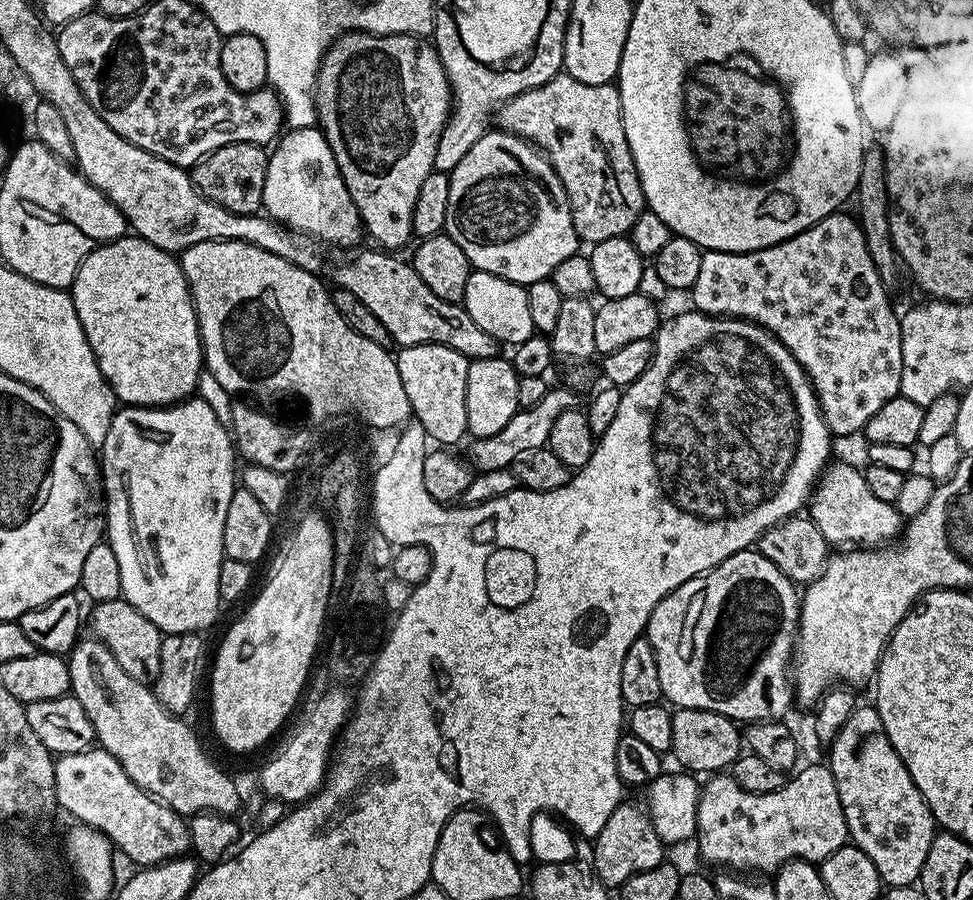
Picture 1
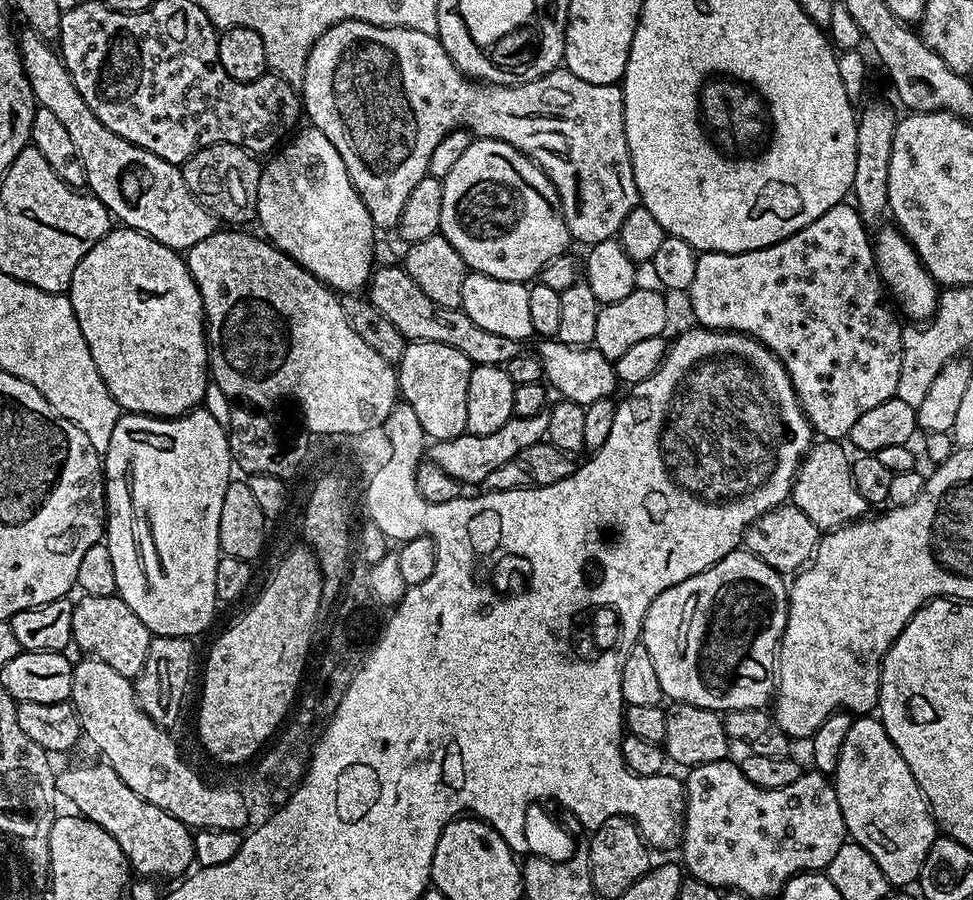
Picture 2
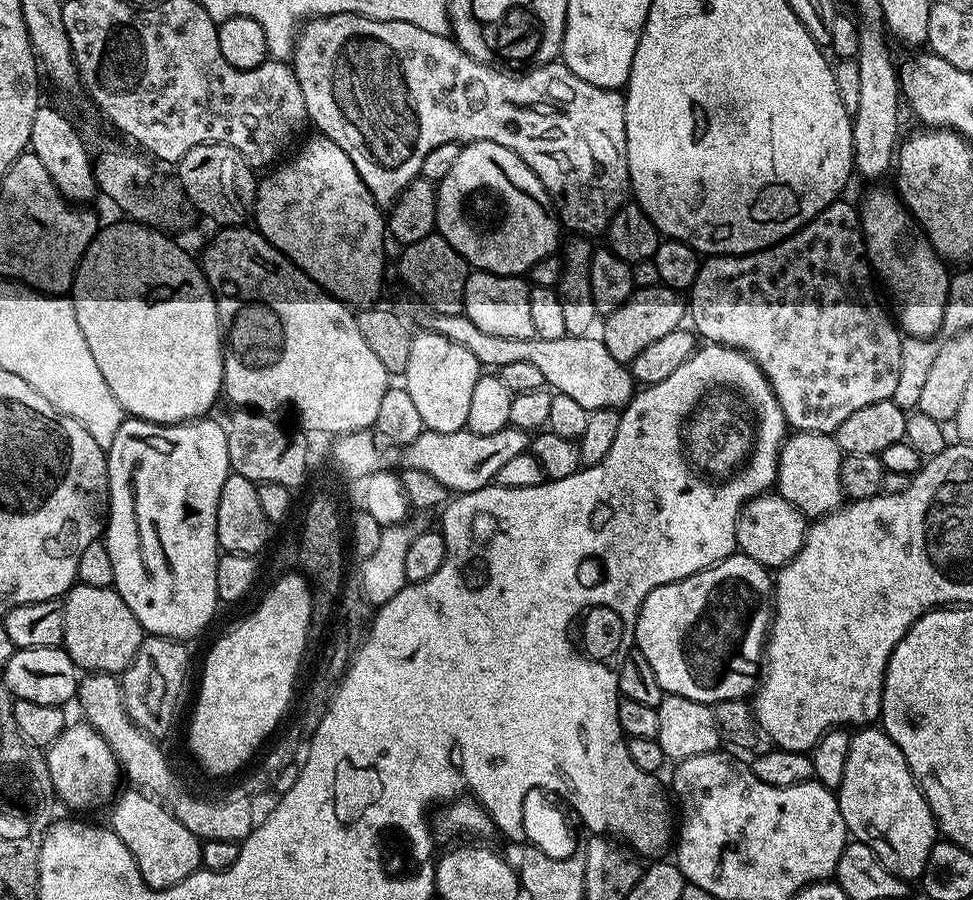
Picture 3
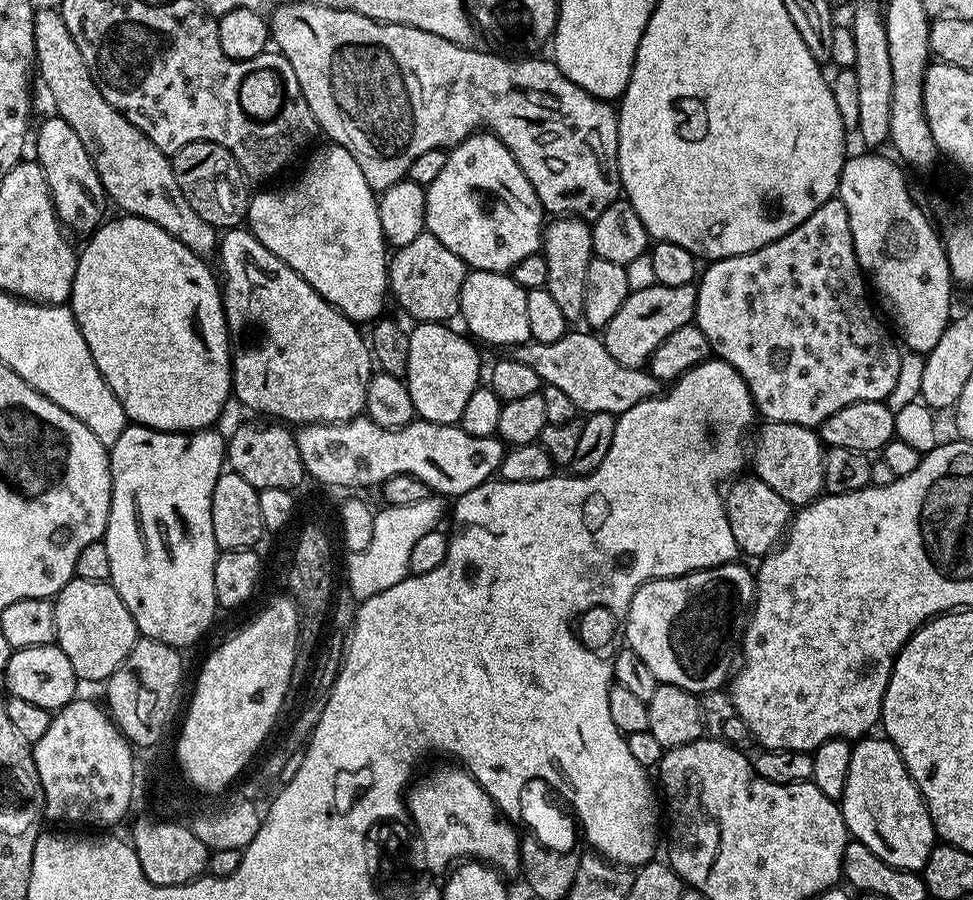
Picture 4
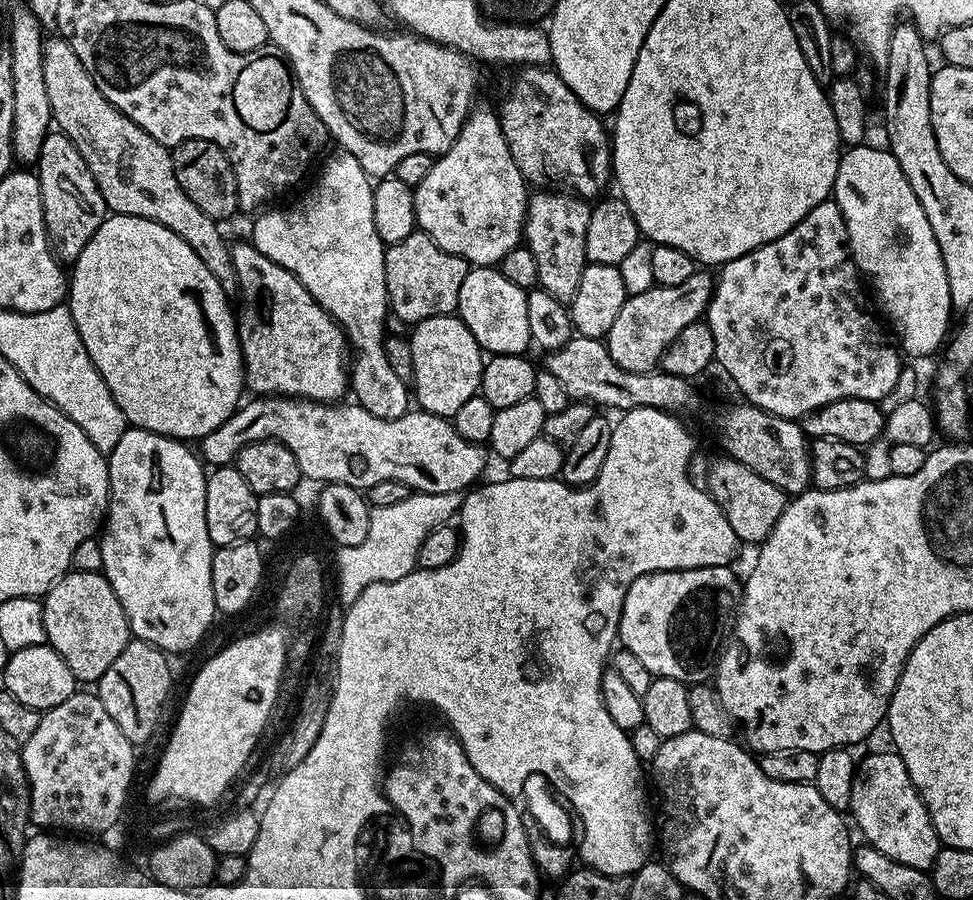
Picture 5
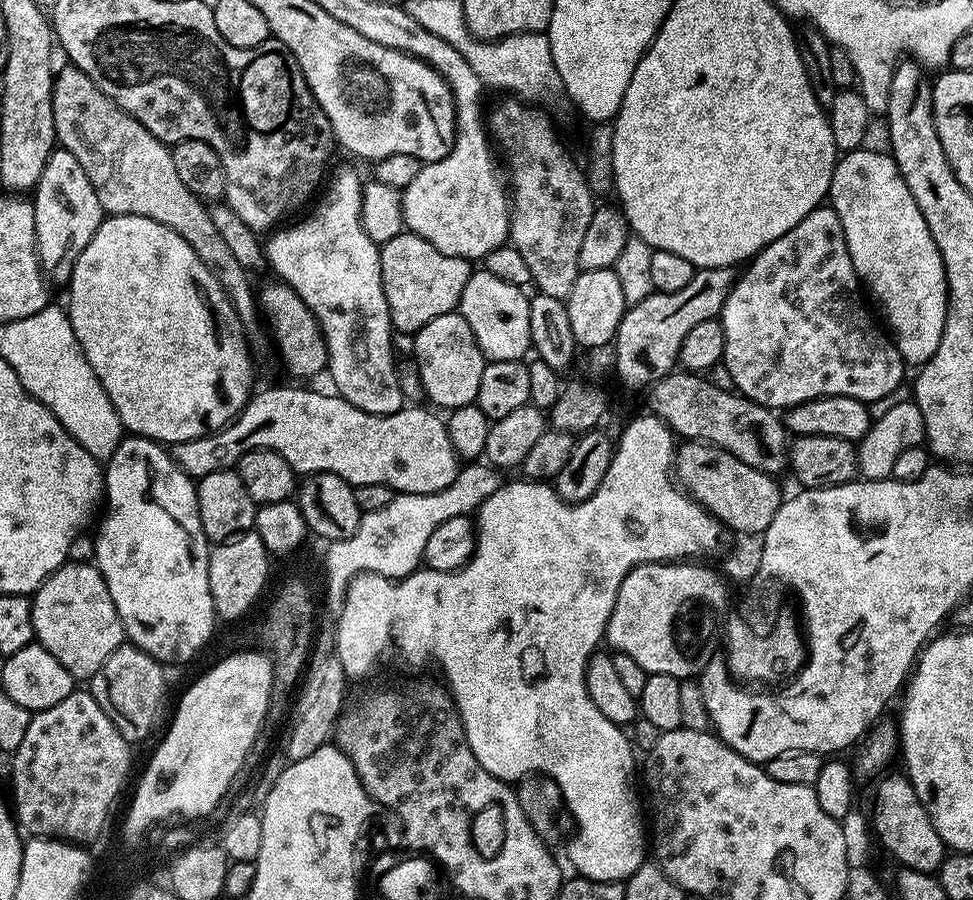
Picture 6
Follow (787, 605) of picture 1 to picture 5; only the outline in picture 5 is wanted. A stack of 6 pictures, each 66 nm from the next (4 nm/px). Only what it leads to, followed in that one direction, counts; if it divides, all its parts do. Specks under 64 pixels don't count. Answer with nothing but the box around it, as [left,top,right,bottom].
[619,564,742,686]

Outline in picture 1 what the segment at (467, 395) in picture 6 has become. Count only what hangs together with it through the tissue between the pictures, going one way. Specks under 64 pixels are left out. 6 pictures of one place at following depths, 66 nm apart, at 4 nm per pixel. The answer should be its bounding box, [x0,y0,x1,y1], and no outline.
[395,344,469,446]

